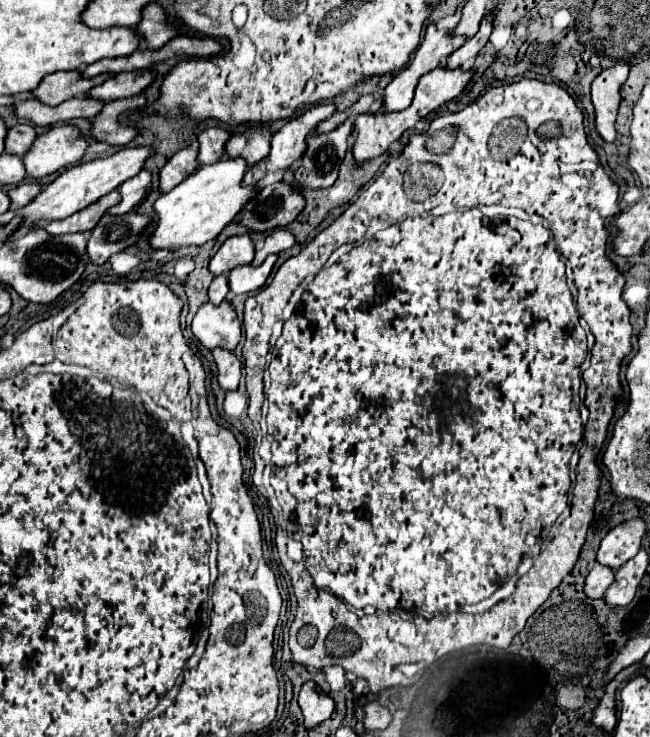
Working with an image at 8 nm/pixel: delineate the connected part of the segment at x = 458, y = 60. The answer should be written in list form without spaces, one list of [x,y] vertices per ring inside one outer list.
[[[487,14],[485,18],[483,18],[483,22],[481,22],[481,26],[479,26],[479,32],[473,36],[473,38],[467,38],[465,40],[465,44],[459,48],[459,50],[455,50],[447,60],[445,60],[445,68],[451,68],[451,70],[455,70],[455,68],[465,68],[465,66],[469,66],[473,60],[475,60],[475,56],[479,54],[479,50],[487,44],[487,40],[489,40],[489,34],[491,34],[491,20],[493,20],[493,16],[491,14]]]

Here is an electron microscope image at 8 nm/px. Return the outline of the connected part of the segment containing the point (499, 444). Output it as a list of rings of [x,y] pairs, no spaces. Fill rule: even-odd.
[[[523,78],[523,80],[519,80],[519,82],[513,82],[513,84],[503,84],[503,86],[495,86],[495,88],[489,88],[489,90],[487,90],[487,92],[485,92],[485,94],[483,94],[483,96],[481,96],[481,98],[479,98],[479,100],[475,100],[475,102],[471,102],[471,104],[469,104],[469,108],[465,108],[465,110],[461,110],[461,112],[455,112],[455,114],[447,114],[447,116],[439,116],[439,118],[435,118],[435,120],[433,120],[433,122],[431,122],[431,128],[429,128],[429,130],[427,130],[427,132],[425,132],[425,134],[415,134],[415,136],[411,136],[411,140],[409,140],[409,142],[407,142],[407,146],[405,146],[405,150],[403,150],[403,152],[401,152],[401,156],[399,156],[399,158],[395,158],[395,160],[391,160],[391,162],[389,162],[389,164],[387,164],[387,166],[385,166],[385,170],[383,170],[383,174],[381,174],[381,176],[379,176],[379,178],[377,178],[377,180],[375,180],[375,182],[373,182],[373,184],[371,184],[371,186],[369,186],[369,188],[367,188],[367,190],[365,190],[365,192],[363,192],[363,194],[361,194],[361,196],[359,196],[359,198],[357,198],[357,202],[355,202],[355,204],[351,204],[351,206],[349,206],[349,208],[347,208],[347,210],[345,210],[345,212],[343,212],[343,214],[341,214],[341,216],[339,216],[339,218],[337,218],[337,220],[335,220],[335,222],[333,222],[333,224],[331,224],[331,226],[329,226],[329,238],[327,238],[327,228],[325,228],[325,230],[321,230],[321,232],[319,232],[319,234],[317,234],[317,236],[315,236],[315,238],[313,238],[313,240],[311,240],[311,242],[309,242],[309,244],[305,244],[305,246],[303,246],[303,248],[301,248],[301,252],[299,252],[299,254],[297,254],[297,256],[291,256],[291,258],[287,258],[287,260],[285,260],[285,262],[283,262],[283,264],[281,264],[281,266],[279,266],[279,270],[277,270],[277,274],[275,274],[275,278],[273,278],[273,282],[271,282],[271,284],[269,284],[269,286],[265,286],[265,288],[263,288],[263,292],[257,292],[257,294],[253,294],[253,296],[249,296],[249,298],[247,298],[247,300],[245,300],[245,318],[243,318],[243,328],[245,328],[245,344],[243,344],[243,358],[245,358],[245,382],[247,382],[247,394],[249,394],[249,418],[251,418],[251,420],[253,420],[253,424],[255,424],[255,426],[254,426],[254,427],[255,427],[255,429],[256,429],[256,430],[257,430],[257,431],[258,431],[258,432],[257,432],[257,436],[256,436],[256,438],[255,438],[255,442],[256,442],[256,445],[255,445],[255,448],[254,448],[254,450],[255,450],[255,452],[254,452],[254,454],[255,454],[255,455],[254,455],[254,473],[253,473],[253,484],[254,484],[254,486],[255,486],[255,487],[256,487],[256,488],[257,488],[257,490],[258,490],[258,491],[259,491],[259,493],[261,493],[261,494],[263,494],[263,495],[264,495],[264,496],[265,496],[265,498],[266,498],[266,499],[267,499],[267,502],[268,502],[268,505],[269,505],[269,508],[270,508],[270,511],[271,511],[271,513],[272,513],[272,515],[273,515],[273,516],[274,516],[274,517],[275,517],[275,521],[277,521],[277,522],[276,522],[276,523],[282,523],[282,524],[286,524],[286,523],[287,523],[287,530],[289,530],[289,534],[291,534],[291,538],[289,538],[289,539],[288,539],[288,543],[287,543],[287,555],[288,555],[288,556],[289,556],[289,558],[291,558],[291,559],[292,559],[292,560],[295,560],[295,562],[300,562],[300,563],[303,563],[303,564],[305,564],[305,565],[304,565],[304,566],[307,566],[307,572],[308,572],[308,573],[309,573],[309,574],[310,574],[310,575],[311,575],[311,577],[312,577],[312,579],[313,579],[313,582],[311,582],[311,580],[309,580],[309,582],[307,582],[307,580],[305,580],[305,578],[299,578],[299,582],[295,582],[295,594],[297,594],[297,602],[298,602],[298,607],[297,607],[297,614],[295,614],[295,620],[293,620],[293,624],[291,624],[291,630],[289,630],[289,634],[291,634],[291,638],[289,638],[289,648],[291,648],[291,654],[293,654],[293,662],[295,662],[295,664],[301,664],[301,666],[307,666],[307,668],[315,668],[315,670],[323,670],[323,668],[327,668],[327,666],[333,666],[333,664],[339,664],[339,666],[343,666],[343,668],[345,668],[345,670],[347,670],[347,672],[353,672],[353,674],[355,674],[355,676],[357,676],[357,678],[363,678],[363,680],[367,680],[367,684],[369,684],[369,688],[371,688],[371,692],[373,692],[373,694],[379,694],[379,692],[381,692],[381,690],[383,690],[383,688],[387,688],[387,680],[389,680],[389,682],[391,682],[391,678],[389,678],[389,670],[393,670],[393,668],[395,668],[395,666],[399,666],[399,664],[405,664],[405,662],[401,662],[401,650],[399,650],[399,654],[397,654],[397,656],[393,656],[393,658],[395,658],[395,662],[397,662],[397,664],[393,664],[393,666],[391,666],[391,664],[389,664],[389,662],[387,662],[387,658],[385,658],[385,642],[405,642],[405,620],[401,620],[401,618],[399,618],[399,616],[395,616],[395,614],[391,614],[391,612],[411,612],[411,614],[423,614],[423,612],[429,612],[429,614],[447,614],[447,612],[457,612],[457,610],[461,610],[461,608],[463,608],[463,606],[465,606],[465,604],[475,604],[475,602],[481,602],[481,600],[485,600],[485,598],[489,598],[489,596],[491,596],[491,594],[493,594],[493,592],[495,592],[495,590],[497,590],[497,588],[501,588],[501,586],[503,586],[503,584],[505,584],[505,582],[507,582],[507,580],[509,580],[509,578],[511,578],[511,576],[513,576],[513,574],[515,574],[515,570],[517,570],[517,574],[518,574],[518,575],[521,575],[521,576],[523,576],[523,575],[525,575],[525,576],[523,576],[523,578],[519,578],[519,582],[517,582],[517,588],[515,588],[515,592],[513,592],[513,596],[511,596],[511,598],[507,598],[507,600],[501,600],[501,602],[497,602],[497,604],[495,604],[495,606],[493,606],[493,608],[491,608],[491,610],[487,610],[487,612],[483,612],[483,614],[477,614],[477,616],[475,616],[475,640],[473,640],[473,646],[479,646],[479,644],[489,644],[489,646],[495,646],[495,648],[507,648],[507,646],[509,646],[509,644],[511,644],[511,640],[513,640],[513,636],[515,636],[515,634],[517,634],[517,632],[521,632],[521,630],[523,630],[523,626],[525,626],[525,622],[527,622],[527,618],[529,618],[529,616],[531,616],[531,614],[533,614],[533,612],[535,612],[535,610],[537,610],[537,608],[539,608],[539,606],[541,606],[541,604],[543,604],[543,602],[545,602],[545,600],[547,600],[547,598],[549,598],[549,594],[551,594],[551,592],[553,592],[553,590],[555,590],[555,588],[557,588],[557,586],[559,586],[559,584],[561,584],[561,580],[563,580],[563,578],[565,578],[565,576],[567,576],[567,574],[571,574],[571,570],[573,570],[573,566],[575,566],[575,562],[577,562],[577,558],[579,558],[579,552],[581,552],[581,546],[583,546],[583,542],[585,542],[585,534],[587,534],[587,528],[589,528],[589,524],[591,524],[591,520],[593,520],[593,516],[595,516],[595,502],[597,502],[597,498],[599,498],[599,486],[601,486],[601,478],[603,478],[603,472],[601,472],[601,468],[599,468],[599,464],[597,464],[597,456],[599,456],[599,452],[601,452],[601,448],[603,448],[603,442],[605,442],[605,438],[607,438],[607,428],[609,428],[609,422],[611,422],[611,418],[613,418],[613,410],[615,410],[615,406],[617,406],[617,398],[619,398],[619,394],[623,394],[623,386],[621,386],[621,380],[619,380],[619,372],[621,372],[621,362],[623,362],[623,358],[625,358],[625,356],[627,356],[627,354],[631,354],[631,350],[633,350],[633,346],[631,346],[631,336],[633,336],[633,332],[631,332],[631,322],[629,322],[629,314],[631,314],[631,310],[629,310],[629,306],[627,306],[627,304],[625,304],[625,302],[623,302],[623,298],[621,298],[621,292],[623,292],[623,284],[625,284],[625,278],[623,278],[623,274],[621,274],[621,272],[619,272],[619,270],[617,270],[617,266],[615,266],[615,264],[613,264],[613,262],[611,262],[611,260],[609,260],[609,256],[607,256],[607,244],[609,244],[609,230],[607,230],[607,226],[605,226],[605,220],[607,220],[607,218],[611,218],[611,216],[615,216],[615,214],[617,214],[617,212],[619,212],[619,202],[617,202],[617,194],[619,194],[619,184],[615,184],[615,182],[613,182],[613,180],[611,180],[611,178],[609,178],[609,174],[607,174],[607,172],[605,172],[605,168],[603,168],[603,166],[601,166],[601,162],[599,162],[599,156],[597,156],[597,152],[595,152],[595,150],[593,150],[593,148],[591,148],[591,144],[589,144],[589,140],[587,140],[587,134],[585,134],[585,128],[583,128],[583,112],[581,112],[581,108],[579,108],[579,106],[577,106],[577,102],[575,102],[575,98],[573,98],[573,96],[571,96],[571,94],[569,94],[569,92],[567,92],[567,90],[565,90],[565,88],[563,88],[563,86],[561,86],[561,84],[559,84],[559,82],[543,82],[543,80],[529,80],[529,78]],[[547,120],[557,120],[557,122],[559,122],[559,124],[561,124],[561,126],[563,126],[563,132],[561,132],[561,136],[559,136],[559,138],[557,138],[557,140],[555,140],[555,142],[541,142],[541,140],[539,140],[539,138],[537,138],[537,136],[535,136],[535,130],[537,130],[537,128],[539,128],[539,124],[543,124],[543,122],[547,122]],[[449,126],[455,126],[455,128],[457,128],[457,138],[455,138],[455,142],[453,142],[453,144],[451,144],[451,148],[449,148],[449,152],[445,152],[445,154],[433,154],[433,152],[429,152],[429,148],[427,148],[427,142],[429,142],[429,138],[431,138],[431,136],[433,136],[433,134],[435,134],[435,132],[439,132],[439,130],[443,130],[443,128],[449,128]],[[513,166],[530,166],[530,168],[529,168],[529,171],[513,171]],[[368,214],[371,214],[371,216],[379,216],[379,218],[385,218],[385,220],[389,220],[389,221],[391,221],[391,224],[392,224],[392,225],[393,225],[393,226],[389,226],[389,228],[385,228],[385,230],[381,230],[381,232],[377,232],[377,234],[375,234],[375,236],[373,236],[373,238],[369,238],[369,237],[370,237],[370,236],[371,236],[371,234],[370,234],[370,232],[371,232],[371,231],[372,231],[372,230],[370,230],[370,229],[371,229],[371,227],[373,227],[373,226],[372,226],[372,223],[373,223],[373,224],[374,224],[374,222],[375,222],[375,221],[380,221],[380,219],[378,219],[378,218],[371,218],[371,216],[368,216]],[[281,314],[282,314],[282,318],[283,318],[283,319],[282,319],[282,321],[281,321],[281,322],[278,322],[278,323],[277,323],[277,324],[283,324],[283,334],[281,334],[281,331],[279,331],[279,333],[276,333],[276,334],[275,334],[275,333],[274,333],[274,334],[273,334],[273,335],[272,335],[272,337],[271,337],[271,326],[273,326],[273,324],[275,324],[275,322],[277,322],[277,320],[281,320]],[[269,338],[271,338],[271,339],[272,339],[272,340],[271,340],[271,345],[273,345],[273,346],[274,346],[274,345],[275,345],[275,358],[273,358],[273,360],[272,360],[272,357],[274,357],[274,355],[273,355],[273,353],[272,353],[272,352],[269,352]],[[265,356],[267,356],[267,357],[266,357],[266,358],[267,358],[267,362],[268,362],[268,363],[270,363],[270,362],[271,362],[271,364],[269,364],[269,374],[271,374],[271,386],[269,386],[269,390],[267,390],[267,393],[265,393],[265,391],[264,391],[264,386],[263,386],[263,375],[264,375],[264,372],[265,372],[265,364],[267,364],[267,362],[265,362]],[[584,370],[585,370],[585,372],[583,372],[583,380],[585,380],[585,384],[587,384],[587,396],[585,396],[585,395],[586,395],[586,394],[585,394],[585,393],[586,393],[586,389],[579,389],[579,386],[581,386],[581,371],[584,371]],[[577,394],[579,394],[579,398],[580,398],[580,399],[581,399],[581,403],[582,403],[582,402],[583,402],[583,401],[584,401],[584,398],[585,398],[585,406],[587,406],[587,408],[589,408],[589,412],[591,412],[591,416],[589,416],[589,422],[587,422],[587,424],[585,424],[585,429],[584,429],[584,435],[583,435],[583,422],[581,422],[581,416],[579,416],[579,410],[577,410],[577,406],[575,406],[575,402],[573,402],[573,398],[575,398],[575,396],[577,396]],[[581,438],[583,438],[583,439],[582,439],[582,442],[583,442],[583,448],[581,448],[581,450],[579,450],[579,454],[581,454],[581,460],[579,460],[579,464],[577,464],[577,468],[575,468],[575,473],[574,473],[574,470],[572,470],[572,469],[573,469],[573,467],[575,467],[575,466],[576,466],[576,462],[575,462],[575,461],[577,461],[577,460],[578,460],[578,459],[579,459],[579,455],[578,455],[578,452],[577,452],[577,451],[578,451],[578,450],[576,450],[576,451],[575,451],[575,448],[577,448],[577,444],[579,444],[579,442],[581,442]],[[569,460],[571,460],[571,461],[572,461],[572,462],[571,462],[571,463],[570,463],[570,469],[571,469],[571,470],[572,470],[572,471],[570,471],[570,474],[577,474],[577,484],[575,484],[575,488],[574,488],[574,486],[573,486],[573,483],[572,483],[572,480],[571,480],[571,476],[570,476],[570,474],[569,474]],[[570,501],[571,501],[571,520],[569,520],[569,524],[567,524],[567,526],[561,526],[561,528],[559,528],[559,534],[557,534],[557,536],[553,536],[553,538],[549,538],[549,542],[547,542],[547,541],[548,541],[548,535],[549,535],[549,532],[550,532],[550,530],[551,530],[551,526],[553,526],[553,524],[555,524],[555,522],[556,522],[556,520],[557,520],[557,519],[558,519],[558,517],[559,517],[559,516],[560,516],[560,515],[561,515],[561,512],[564,512],[564,511],[565,511],[565,510],[566,510],[566,509],[567,509],[567,508],[569,508],[569,502],[570,502]],[[333,594],[335,594],[335,596],[337,596],[337,598],[341,598],[341,600],[343,600],[343,602],[345,602],[345,606],[347,606],[347,604],[349,604],[349,605],[351,605],[351,606],[353,606],[353,608],[355,608],[355,609],[359,609],[359,610],[360,610],[360,609],[364,609],[364,608],[365,608],[365,607],[366,607],[366,606],[369,606],[369,604],[371,604],[371,606],[372,606],[372,607],[374,607],[374,608],[377,608],[377,610],[391,610],[391,612],[375,612],[375,614],[373,614],[373,616],[363,616],[363,618],[359,618],[359,616],[357,616],[357,614],[353,614],[353,612],[351,612],[351,608],[345,608],[345,612],[343,612],[343,614],[341,614],[341,620],[337,620],[337,624],[335,624],[335,626],[333,626],[333,624],[331,624],[331,622],[329,622],[329,620],[325,620],[325,612],[331,612],[331,610],[325,610],[325,604],[327,604],[327,600],[331,600],[331,596],[333,596]],[[303,624],[315,624],[315,626],[317,626],[317,628],[319,628],[319,638],[317,638],[317,642],[315,642],[315,646],[311,646],[311,648],[303,648],[303,646],[299,646],[299,642],[297,642],[297,632],[299,632],[299,628],[301,628],[301,626],[303,626]],[[355,634],[357,634],[357,636],[359,636],[359,640],[361,640],[361,646],[359,646],[359,650],[357,650],[357,652],[355,652]]]

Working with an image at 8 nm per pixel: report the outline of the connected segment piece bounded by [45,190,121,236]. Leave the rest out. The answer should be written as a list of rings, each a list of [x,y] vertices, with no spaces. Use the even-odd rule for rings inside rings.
[[[113,190],[113,192],[105,194],[103,198],[99,198],[97,202],[93,202],[91,206],[83,208],[81,212],[75,212],[73,216],[67,216],[63,220],[53,220],[53,222],[45,224],[45,230],[53,236],[67,234],[67,232],[89,232],[99,222],[103,212],[107,208],[115,206],[119,200],[121,200],[121,196],[117,194],[117,190]]]

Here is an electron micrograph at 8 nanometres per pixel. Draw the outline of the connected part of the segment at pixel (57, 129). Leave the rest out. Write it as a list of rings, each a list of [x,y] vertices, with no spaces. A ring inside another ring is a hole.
[[[53,126],[49,132],[35,138],[33,146],[23,156],[23,162],[29,176],[43,178],[79,162],[85,148],[87,144],[73,126]]]

